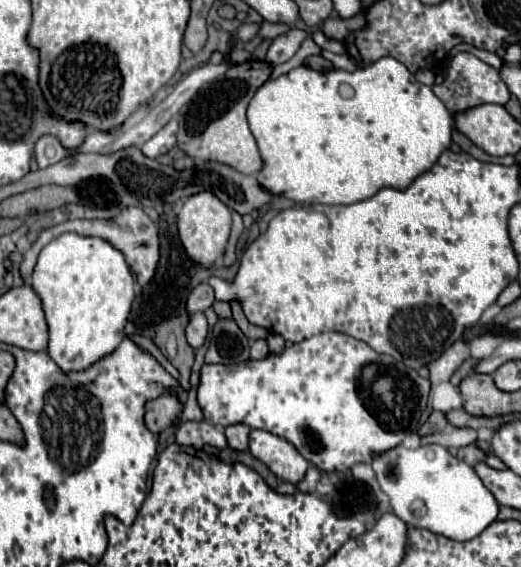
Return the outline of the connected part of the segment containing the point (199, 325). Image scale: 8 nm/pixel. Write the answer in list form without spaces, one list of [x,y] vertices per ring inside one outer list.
[[[194,312],[190,316],[190,324],[186,328],[186,338],[188,338],[188,344],[192,348],[200,348],[206,340],[206,334],[208,334],[208,322],[206,322],[206,316],[202,312]]]

